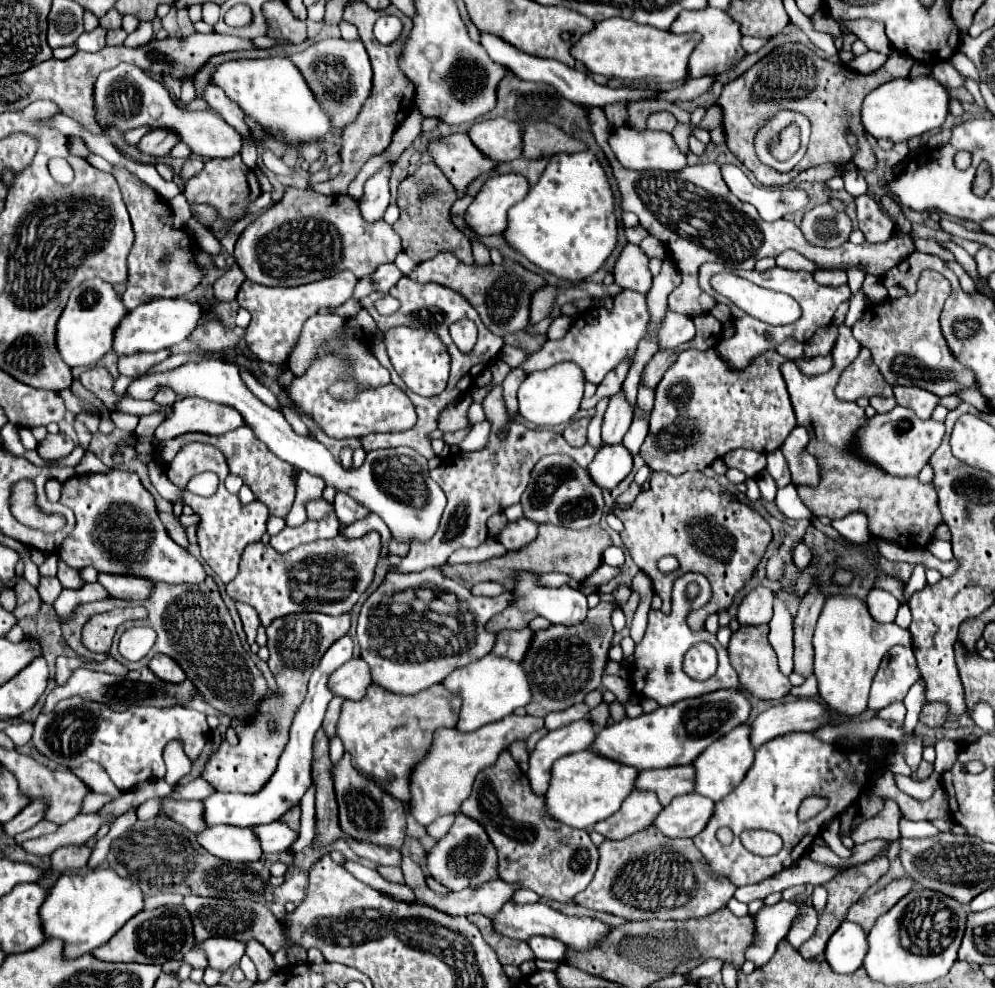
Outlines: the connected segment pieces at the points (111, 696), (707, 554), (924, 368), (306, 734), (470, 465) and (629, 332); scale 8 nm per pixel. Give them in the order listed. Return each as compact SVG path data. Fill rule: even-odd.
M141 667L137 671L129 671L127 675L109 675L109 673L101 673L101 671L91 671L91 669L77 669L71 679L67 681L67 685L63 687L55 687L45 701L45 709L43 713L49 713L59 701L71 697L71 695L79 695L91 701L99 701L103 705L123 705L123 707L137 707L137 705L151 705L151 707L177 707L177 705L187 705L191 703L199 693L195 691L195 685L185 679L183 683L167 683L163 679L159 679L157 675L153 675L153 671L149 667Z
M689 471L683 475L653 473L649 479L649 489L641 491L623 513L619 511L613 513L625 525L621 531L623 545L627 547L635 565L647 577L651 577L653 591L663 599L663 607L661 607L663 613L671 611L671 589L673 589L673 581L679 575L685 575L687 571L695 571L695 573L703 573L709 579L713 591L709 603L699 611L691 611L687 615L687 625L693 631L703 629L703 623L711 613L719 613L721 609L727 609L731 605L733 595L751 579L757 563L761 561L771 541L771 527L757 511L735 499L715 479L699 471ZM691 517L715 517L715 519L695 521L703 529L703 533L691 539L687 533L687 521ZM713 525L719 527L723 535L713 537L715 543L713 547L711 545L703 547L701 539L705 539L705 531L711 531ZM667 553L679 559L679 571L663 575L657 569L657 561Z
M923 271L915 295L869 305L863 319L853 325L855 339L861 347L871 351L875 365L889 385L915 385L935 393L937 397L955 395L963 389L975 387L975 375L971 375L971 371L951 355L939 327L939 315L949 293L951 285L943 275L937 271Z
M341 637L339 641L335 641L327 653L323 655L319 667L313 671L311 681L309 681L309 693L303 701L303 705L299 707L299 711L295 713L295 721L291 725L291 737L289 743L285 747L281 759L279 759L277 769L271 779L265 783L265 787L261 791L257 791L255 795L243 795L243 793L215 793L211 797L207 797L203 801L205 805L205 821L209 827L225 823L225 825L237 825L237 827L251 827L251 825L261 825L261 823L273 823L277 821L281 815L285 815L289 809L293 809L295 805L299 805L301 797L305 795L305 791L311 785L311 763L313 763L313 737L317 729L321 727L325 709L329 705L331 689L327 687L327 681L331 677L331 673L335 669L339 669L345 661L349 661L353 657L353 641L351 637Z
M495 387L483 401L483 409L487 415L487 421L491 423L491 437L489 443L473 453L451 453L445 459L441 459L439 467L435 467L429 475L431 479L443 489L447 497L447 507L443 511L441 523L437 533L426 543L412 541L409 553L403 557L403 561L397 565L397 569L403 573L423 571L427 567L439 567L443 565L449 555L461 547L479 547L487 539L487 527L485 521L503 509L509 507L509 499L515 501L523 495L531 469L535 463L551 453L565 453L573 457L581 467L587 467L593 461L593 455L599 451L585 443L583 447L575 449L571 447L561 433L553 429L529 429L523 423L509 425L509 437L505 441L497 439L497 431L507 427L507 413L501 397L501 387Z
M621 291L615 295L613 301L615 301L615 309L611 313L607 313L601 307L583 311L579 317L575 317L573 325L569 327L569 331L565 333L563 339L547 341L543 345L543 349L535 355L529 355L519 365L519 369L523 369L525 373L531 373L531 371L547 369L561 361L575 361L583 369L585 379L599 385L603 381L603 377L611 369L615 369L625 357L635 355L637 343L647 333L647 323L649 323L645 295L641 295L637 291Z

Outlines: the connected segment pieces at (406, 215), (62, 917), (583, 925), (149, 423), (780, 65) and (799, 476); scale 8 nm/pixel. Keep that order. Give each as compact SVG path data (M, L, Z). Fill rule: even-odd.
M433 163L421 165L413 175L409 175L405 181L401 181L399 195L397 195L397 205L401 209L401 217L397 219L393 229L403 239L403 251L411 259L415 259L415 263L433 259L441 251L451 251L467 265L473 263L469 239L451 221L451 205L455 201L457 201L455 187Z
M93 869L89 873L65 873L61 875L55 885L49 889L45 903L41 905L41 921L43 931L47 937L59 937L65 941L65 957L75 959L83 953L89 953L103 943L107 943L131 917L143 911L143 891L131 879L119 877L111 869Z
M509 899L499 915L493 915L493 927L497 933L511 937L511 939L519 939L519 941L527 941L535 935L545 935L545 937L553 937L563 941L565 945L573 945L575 949L589 949L593 947L599 939L603 939L609 933L609 925L597 921L597 919L589 919L589 917L567 917L559 911L555 911L553 907L549 907L547 903L515 903L513 899Z
M155 413L140 417L139 423L135 429L137 437L154 435L156 428L165 420L164 415Z
M785 43L777 51L755 63L747 73L743 73L741 77L723 87L717 105L723 111L723 133L727 139L725 143L729 151L755 175L755 179L767 187L787 185L801 171L823 163L833 163L839 167L853 161L861 171L875 171L877 159L869 141L865 139L865 127L861 125L861 103L865 95L869 95L881 83L887 83L897 77L907 77L913 63L915 61L909 55L893 51L887 55L887 61L877 71L861 75L853 69L847 69L843 63L831 63L827 59L821 59L815 51L799 43ZM781 109L799 111L811 121L809 151L803 157L803 161L789 173L779 173L763 165L753 145L755 131L763 127L763 119L771 119L775 111ZM847 131L851 131L857 137L857 149L853 149L847 143Z
M797 427L781 445L781 451L791 469L793 483L797 483L797 485L817 485L817 481L819 481L817 461L815 461L815 457L811 457L805 451L807 441L809 441L807 431L803 427Z

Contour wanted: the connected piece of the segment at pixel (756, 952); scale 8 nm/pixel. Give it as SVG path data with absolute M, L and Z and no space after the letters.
M779 901L773 907L763 907L755 915L755 941L745 951L745 959L753 961L755 967L763 967L793 927L799 917L799 905L793 901Z

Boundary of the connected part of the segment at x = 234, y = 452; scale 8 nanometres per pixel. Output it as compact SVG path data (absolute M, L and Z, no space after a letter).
M239 427L235 431L223 433L223 435L181 435L177 439L171 441L161 441L157 445L157 461L159 463L169 463L171 457L175 457L175 453L179 451L179 447L185 447L187 443L207 443L213 445L217 449L221 449L221 453L227 457L229 469L233 475L239 475L243 479L245 485L251 487L251 491L255 493L255 497L259 501L263 501L271 515L275 517L285 517L295 501L295 481L293 481L293 467L289 463L285 463L283 459L277 459L277 455L271 455L271 451L267 451L267 447L263 447L263 443L259 443L259 439L255 439L255 433L249 427Z

